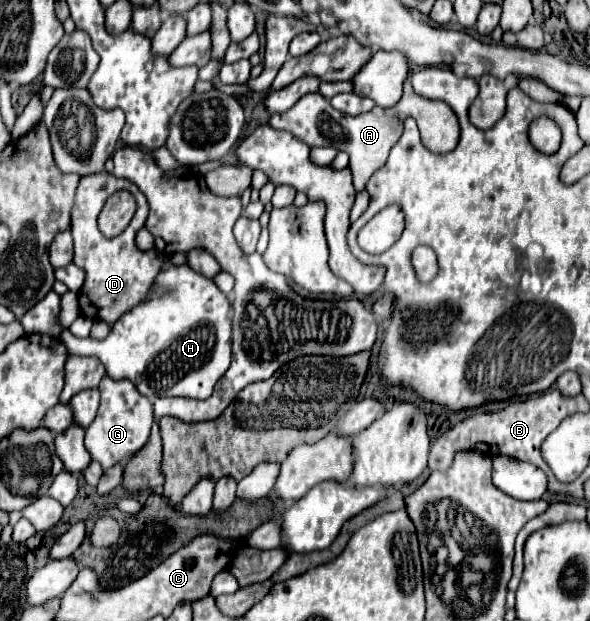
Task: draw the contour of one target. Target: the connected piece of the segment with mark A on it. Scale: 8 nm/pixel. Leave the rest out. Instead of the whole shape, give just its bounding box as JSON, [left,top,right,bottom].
[269,80,459,192]

